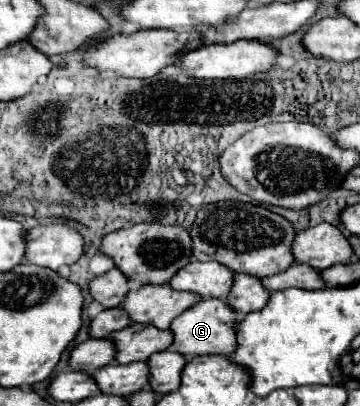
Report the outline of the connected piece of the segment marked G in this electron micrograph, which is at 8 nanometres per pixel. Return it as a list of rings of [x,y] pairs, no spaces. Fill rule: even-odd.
[[[206,298],[196,302],[192,308],[176,316],[170,324],[170,330],[174,334],[174,350],[182,356],[202,356],[202,354],[218,354],[218,356],[230,356],[236,350],[236,332],[234,332],[234,312],[224,300]]]

